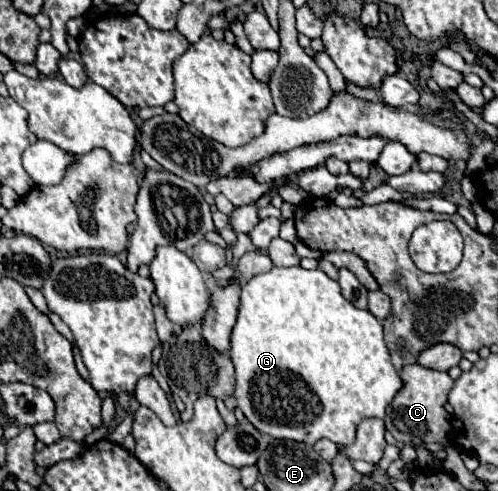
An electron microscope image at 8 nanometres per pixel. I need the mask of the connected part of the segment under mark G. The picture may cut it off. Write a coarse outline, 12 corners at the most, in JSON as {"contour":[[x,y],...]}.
{"contour":[[322,270],[240,292],[230,358],[274,438],[352,444],[402,388]]}

